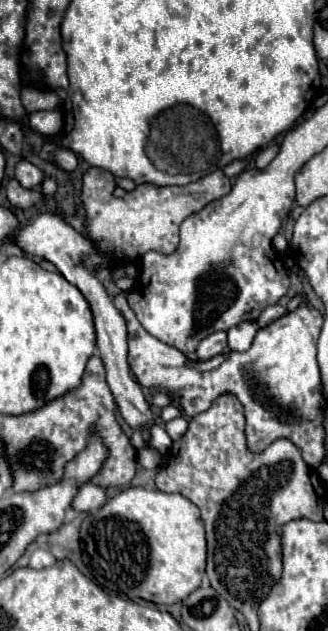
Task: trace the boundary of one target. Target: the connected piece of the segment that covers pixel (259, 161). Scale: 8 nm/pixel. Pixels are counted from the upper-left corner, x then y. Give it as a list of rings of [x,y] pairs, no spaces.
[[[269,145],[269,147],[265,147],[265,149],[261,149],[259,153],[257,153],[257,157],[255,157],[255,165],[261,169],[261,167],[267,167],[273,159],[275,159],[275,155],[279,153],[279,145]]]

